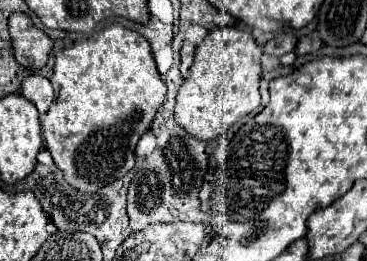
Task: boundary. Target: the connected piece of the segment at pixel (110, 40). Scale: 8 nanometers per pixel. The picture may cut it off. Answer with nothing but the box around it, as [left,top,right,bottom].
[42,23,166,193]

